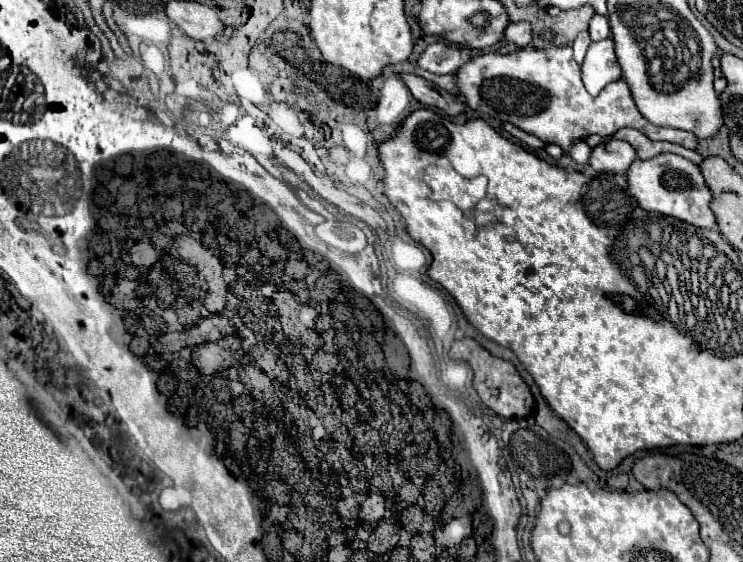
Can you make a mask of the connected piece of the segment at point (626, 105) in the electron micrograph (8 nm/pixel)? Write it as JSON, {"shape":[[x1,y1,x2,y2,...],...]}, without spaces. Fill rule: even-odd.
{"shape":[[548,46,542,50,522,48,514,54,480,54,456,72,456,84,472,110,482,110,500,122,510,122,546,144,558,144,562,150,568,150,572,140,586,140,592,134,612,136,620,128,634,128,650,140,668,140,692,150,698,144,694,134,652,126,640,116,624,80,608,84,596,98,590,96,570,46]]}

